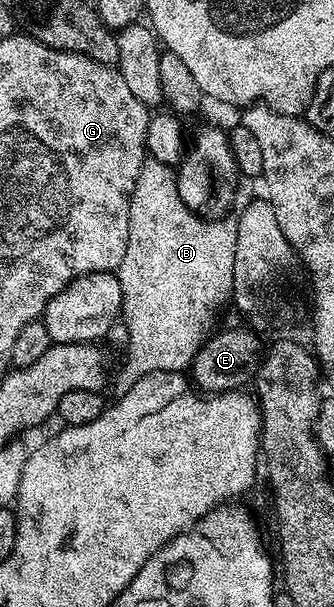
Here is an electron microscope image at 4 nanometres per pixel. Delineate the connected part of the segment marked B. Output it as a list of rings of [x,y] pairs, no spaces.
[[[151,158],[145,159],[142,170],[138,174],[138,182],[134,188],[132,202],[130,204],[130,226],[128,227],[128,245],[126,246],[126,258],[122,258],[118,269],[120,285],[123,294],[123,310],[121,312],[122,324],[125,324],[128,332],[128,356],[118,371],[114,380],[114,396],[122,397],[134,386],[139,379],[152,373],[183,372],[185,373],[197,356],[204,343],[213,333],[214,327],[209,321],[216,308],[222,305],[225,300],[231,297],[233,278],[234,278],[234,246],[238,242],[238,230],[236,229],[236,220],[232,218],[221,218],[218,220],[206,220],[202,216],[190,211],[186,202],[182,202],[179,194],[179,188],[176,185],[176,172],[171,167]]]

